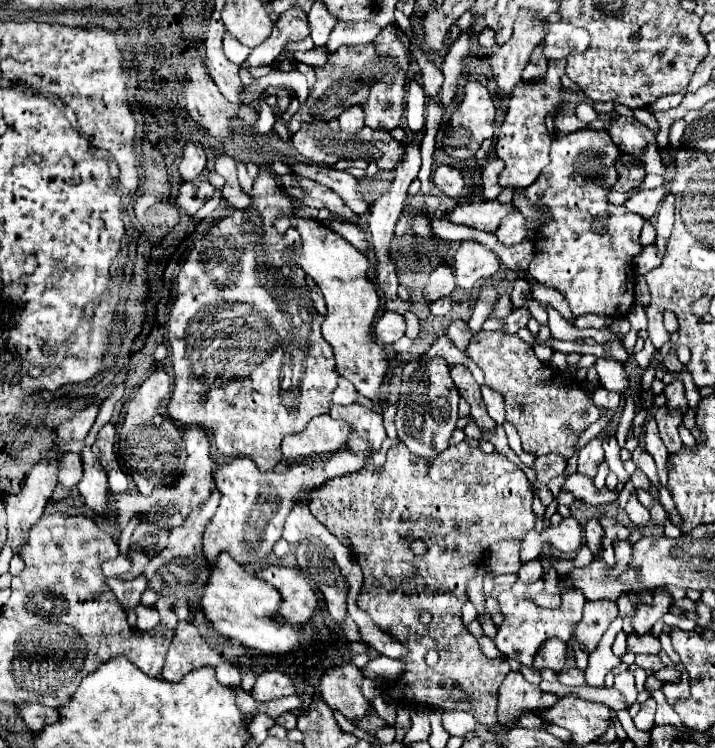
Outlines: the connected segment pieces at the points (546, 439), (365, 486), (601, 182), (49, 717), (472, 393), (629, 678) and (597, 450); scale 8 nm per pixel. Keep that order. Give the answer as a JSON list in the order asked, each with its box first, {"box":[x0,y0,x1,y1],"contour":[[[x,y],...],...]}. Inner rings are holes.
[{"box":[467,332,607,458],"contour":[[[479,332],[471,338],[467,356],[483,370],[485,384],[505,398],[507,422],[517,428],[523,450],[527,452],[537,456],[555,452],[563,458],[571,458],[581,432],[607,412],[597,408],[583,388],[549,386],[555,378],[553,370],[541,362],[533,354],[531,344],[523,342],[517,334]]]},{"box":[309,442,537,726],"contour":[[[467,442],[449,446],[445,452],[441,452],[433,460],[415,456],[403,444],[397,444],[387,452],[387,462],[383,466],[371,464],[371,466],[365,466],[361,472],[327,480],[313,492],[311,504],[309,504],[313,516],[321,524],[325,524],[331,534],[351,544],[353,548],[351,552],[367,576],[367,578],[364,576],[364,584],[371,584],[371,598],[369,600],[363,598],[362,589],[359,595],[359,608],[369,612],[383,632],[399,638],[409,648],[409,656],[403,658],[409,670],[401,678],[407,678],[407,686],[415,688],[417,702],[427,704],[427,706],[437,706],[443,710],[465,710],[473,714],[473,718],[479,724],[489,724],[489,726],[497,724],[497,688],[501,686],[501,680],[505,680],[505,676],[511,672],[511,668],[507,660],[489,660],[479,650],[477,640],[463,626],[461,608],[467,602],[465,582],[467,582],[467,576],[475,574],[477,564],[495,542],[521,540],[525,532],[533,530],[537,516],[531,504],[533,504],[531,486],[519,466],[509,462],[505,454],[499,454],[499,452],[485,454],[481,448],[467,446]],[[415,539],[421,539],[426,544],[427,552],[424,556],[415,556],[412,553],[410,542]],[[409,568],[411,570],[417,568],[415,572],[431,576],[439,584],[429,590],[407,592],[403,578],[405,576],[409,578]],[[419,608],[425,608],[431,612],[433,620],[429,626],[423,626],[419,622]],[[429,650],[439,652],[439,664],[433,668],[425,664],[425,654]],[[455,682],[463,686],[465,694],[469,696],[469,702],[453,702],[449,698]]]},{"box":[513,130,645,318],"contour":[[[579,130],[567,136],[557,136],[551,144],[551,162],[545,172],[525,192],[515,192],[513,202],[533,202],[545,206],[549,218],[543,216],[537,228],[535,254],[529,264],[529,274],[543,286],[557,288],[569,302],[573,318],[583,314],[601,314],[611,318],[627,316],[635,304],[635,272],[633,258],[639,252],[639,232],[645,218],[629,212],[625,206],[613,206],[607,202],[607,194],[617,182],[615,162],[621,158],[621,150],[613,144],[607,130]]]},{"box":[17,704,59,732],"contour":[[[21,704],[17,708],[17,714],[33,732],[41,732],[41,728],[45,724],[59,720],[57,710],[53,710],[49,706],[41,706],[41,704]]]},{"box":[451,364,495,430],"contour":[[[451,364],[451,376],[453,376],[453,384],[459,390],[459,396],[465,398],[471,406],[471,416],[475,418],[477,426],[483,430],[493,430],[495,422],[489,418],[487,408],[483,404],[481,398],[481,388],[479,384],[473,380],[471,372],[467,370],[465,364]]]},{"box":[613,672,637,710],"contour":[[[621,672],[621,674],[617,674],[615,676],[615,684],[613,684],[619,692],[621,692],[621,696],[625,698],[625,710],[629,710],[631,706],[633,706],[633,702],[637,700],[637,688],[635,688],[635,678],[633,678],[633,674],[631,672]]]},{"box":[579,436,603,478],"contour":[[[599,436],[599,438],[589,440],[581,448],[581,452],[579,452],[579,472],[581,474],[587,474],[591,478],[595,476],[597,466],[603,462],[603,448],[601,448],[601,444],[603,444],[603,438]]]}]

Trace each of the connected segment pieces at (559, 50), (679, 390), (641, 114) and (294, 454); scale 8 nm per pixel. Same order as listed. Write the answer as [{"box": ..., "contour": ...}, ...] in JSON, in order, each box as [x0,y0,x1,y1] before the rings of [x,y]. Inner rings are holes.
[{"box":[543,22,591,58],"contour":[[[557,22],[549,26],[543,54],[547,58],[567,58],[571,56],[571,52],[585,52],[585,48],[589,48],[589,42],[591,36],[583,28]]]},{"box":[663,380,687,412],"contour":[[[675,380],[675,382],[667,384],[667,386],[665,386],[665,390],[663,390],[663,394],[665,394],[665,398],[667,398],[667,404],[669,404],[671,408],[675,408],[675,406],[681,406],[681,408],[683,408],[683,412],[687,412],[685,388],[683,388],[683,384],[681,384],[679,380]]]},{"box":[633,108,659,134],"contour":[[[648,108],[635,109],[633,111],[635,112],[636,120],[648,126],[655,134],[658,133],[659,125],[653,113]]]},{"box":[285,416,351,458],"contour":[[[317,416],[303,432],[285,438],[285,458],[309,458],[321,456],[321,448],[345,448],[349,432],[351,428],[343,420]]]}]

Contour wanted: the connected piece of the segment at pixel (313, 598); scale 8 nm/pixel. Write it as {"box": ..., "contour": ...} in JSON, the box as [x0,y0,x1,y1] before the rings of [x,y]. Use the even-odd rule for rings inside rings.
{"box":[263,565,319,626],"contour":[[[272,565],[263,570],[263,578],[281,592],[283,604],[279,614],[287,618],[287,622],[301,626],[311,620],[319,606],[319,596],[297,570]]]}

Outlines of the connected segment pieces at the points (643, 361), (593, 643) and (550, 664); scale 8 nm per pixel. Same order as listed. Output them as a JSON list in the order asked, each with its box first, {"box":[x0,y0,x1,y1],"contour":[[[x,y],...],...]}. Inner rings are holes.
[{"box":[634,338,657,368],"contour":[[[648,338],[645,340],[643,349],[640,352],[634,354],[634,357],[637,360],[639,366],[641,368],[645,368],[646,366],[648,366],[651,357],[656,351],[657,350],[651,343],[651,340]]]},{"box":[575,600,619,652],"contour":[[[595,600],[595,602],[587,602],[585,604],[585,612],[581,622],[577,624],[575,630],[575,638],[581,642],[581,646],[589,652],[593,652],[601,640],[601,636],[605,634],[605,630],[609,628],[611,620],[617,618],[619,608],[615,600]]]},{"box":[533,640,567,672],"contour":[[[547,640],[541,650],[535,656],[533,668],[535,670],[543,670],[543,668],[551,668],[555,672],[563,670],[567,658],[567,644],[563,644],[561,640]]]}]

